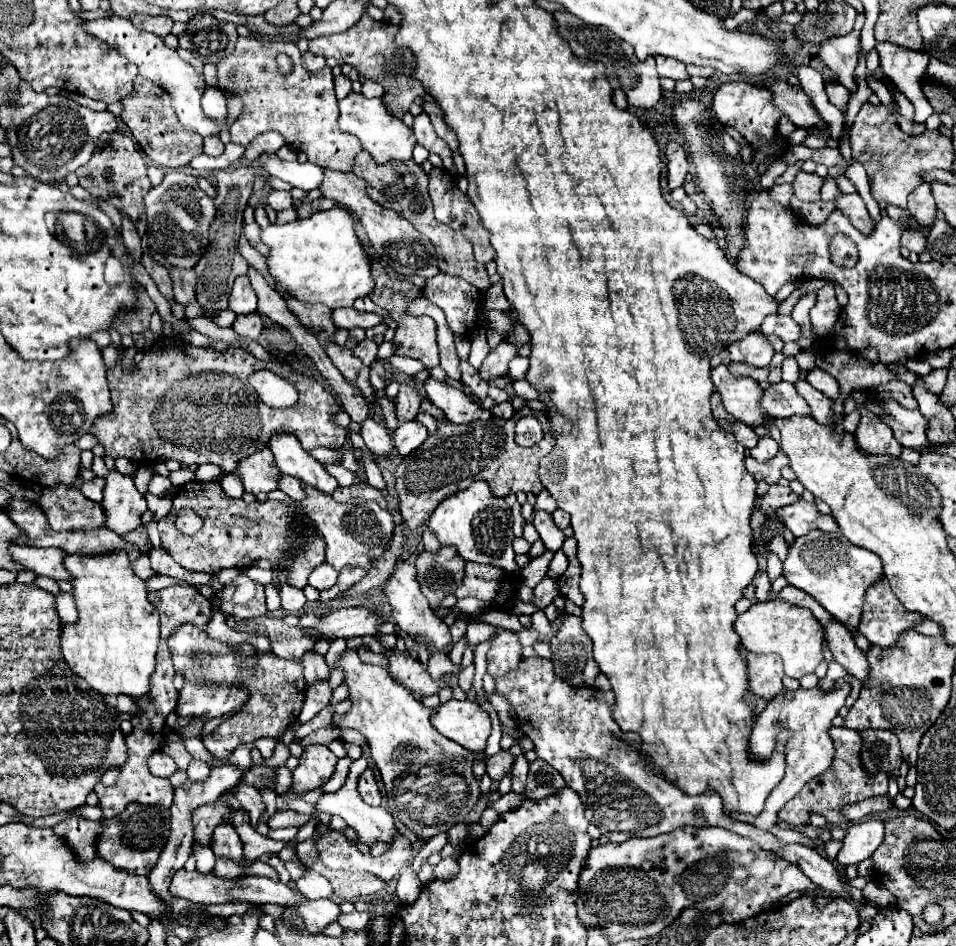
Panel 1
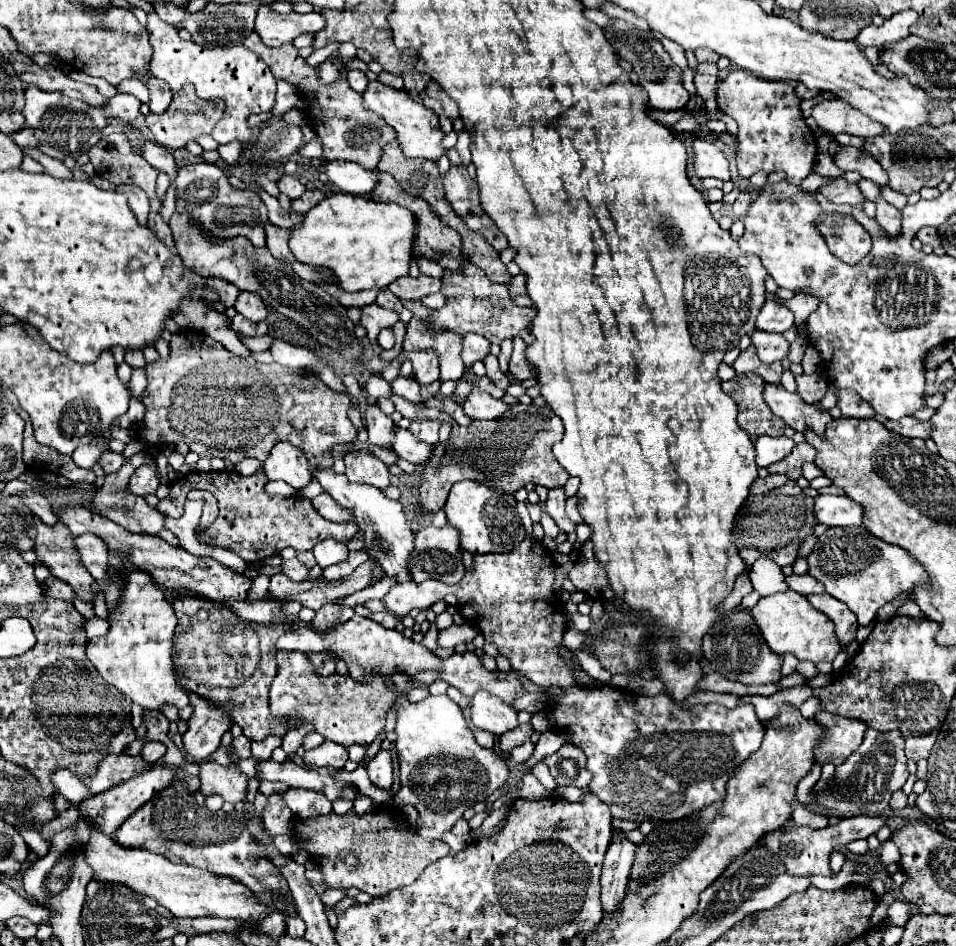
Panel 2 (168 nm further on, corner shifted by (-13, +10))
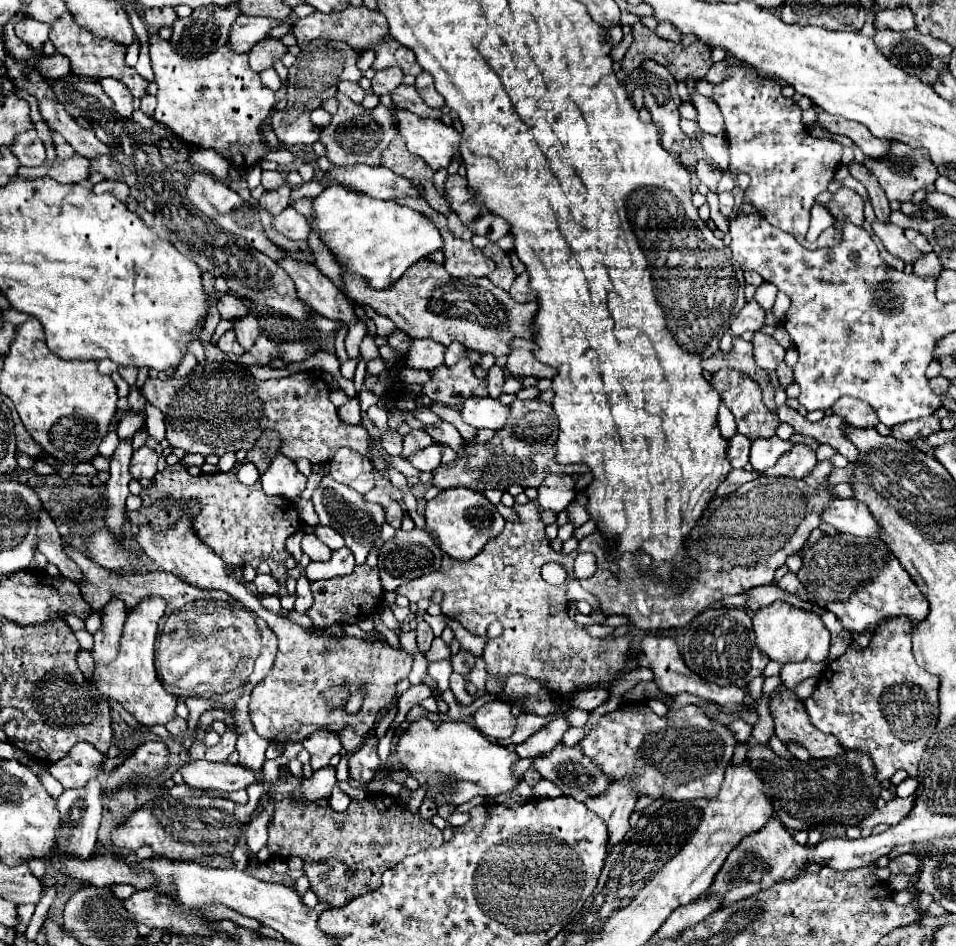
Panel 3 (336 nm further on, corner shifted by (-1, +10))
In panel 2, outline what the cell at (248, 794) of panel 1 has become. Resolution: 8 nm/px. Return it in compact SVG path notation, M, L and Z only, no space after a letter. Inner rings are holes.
M288 788L288 796L284 800L296 818L324 816L332 812L332 802L326 798L326 794L316 790Z

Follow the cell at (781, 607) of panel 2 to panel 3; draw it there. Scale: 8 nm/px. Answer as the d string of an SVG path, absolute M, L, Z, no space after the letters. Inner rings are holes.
M772 602L758 610L752 618L756 632L756 646L776 662L824 662L830 650L830 632L826 630L822 618L814 612L794 608L786 602Z

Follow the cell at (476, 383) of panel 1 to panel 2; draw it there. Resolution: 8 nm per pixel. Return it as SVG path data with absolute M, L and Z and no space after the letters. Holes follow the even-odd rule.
M488 354L488 356L484 358L484 364L486 364L488 378L490 378L500 390L506 390L508 384L510 384L510 378L508 378L508 374L504 374L504 372L500 370L500 366L498 366L498 358L492 356L492 354Z

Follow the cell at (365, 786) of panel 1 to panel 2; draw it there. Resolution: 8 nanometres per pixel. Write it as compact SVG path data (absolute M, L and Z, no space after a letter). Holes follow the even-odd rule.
M380 750L368 764L366 764L366 770L368 770L368 776L370 780L388 790L392 786L392 758L390 758L390 752L388 750Z

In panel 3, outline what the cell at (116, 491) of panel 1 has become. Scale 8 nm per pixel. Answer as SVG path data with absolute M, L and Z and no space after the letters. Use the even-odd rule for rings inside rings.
M142 446L142 448L134 450L132 460L130 460L130 474L132 474L132 478L134 480L154 478L156 462L158 462L158 454L152 448Z

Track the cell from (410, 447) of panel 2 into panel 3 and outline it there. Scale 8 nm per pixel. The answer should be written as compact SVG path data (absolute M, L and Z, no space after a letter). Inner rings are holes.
M432 444L424 450L418 450L414 454L410 454L410 464L418 470L426 470L426 472L432 472L434 466L438 466L440 462L440 446L438 444Z

